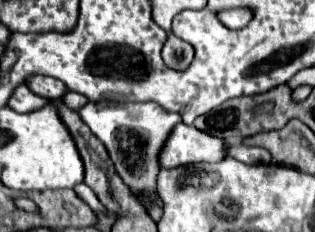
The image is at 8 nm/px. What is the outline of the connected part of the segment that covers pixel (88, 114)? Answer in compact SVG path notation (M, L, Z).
M88 102L84 108L78 110L80 118L88 124L88 128L102 140L106 146L118 176L130 188L138 204L148 212L154 204L162 208L162 200L156 192L156 180L160 172L160 152L172 134L174 126L182 122L176 112L164 110L156 102L128 102L128 104L112 104L112 102Z

